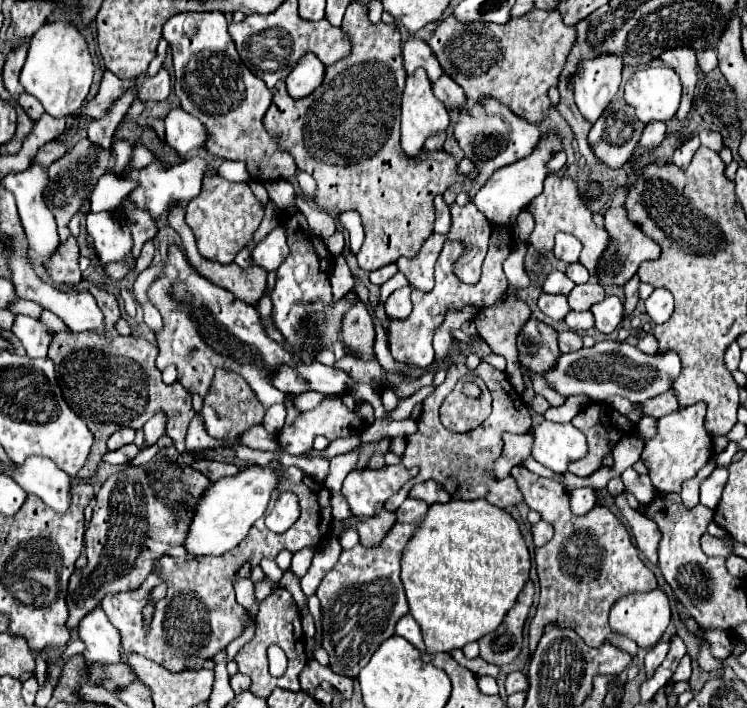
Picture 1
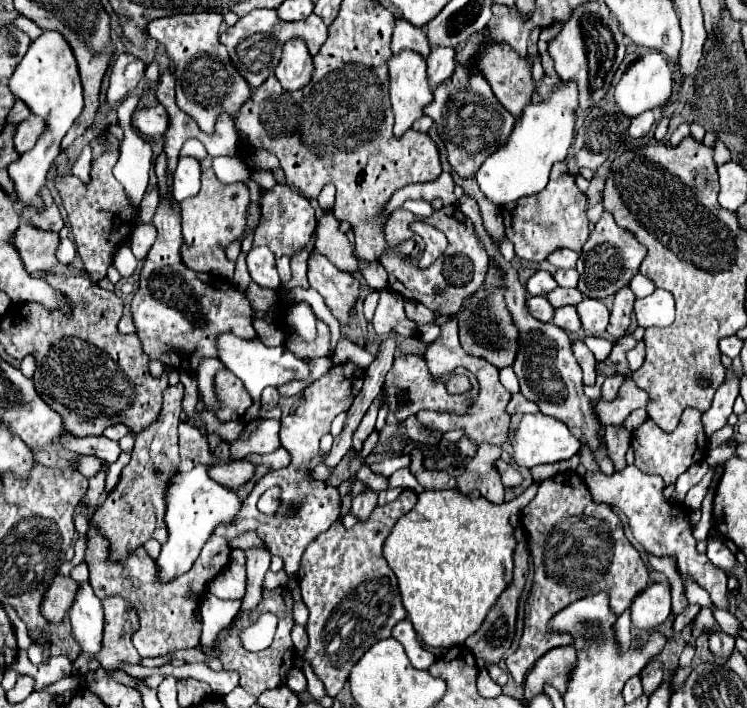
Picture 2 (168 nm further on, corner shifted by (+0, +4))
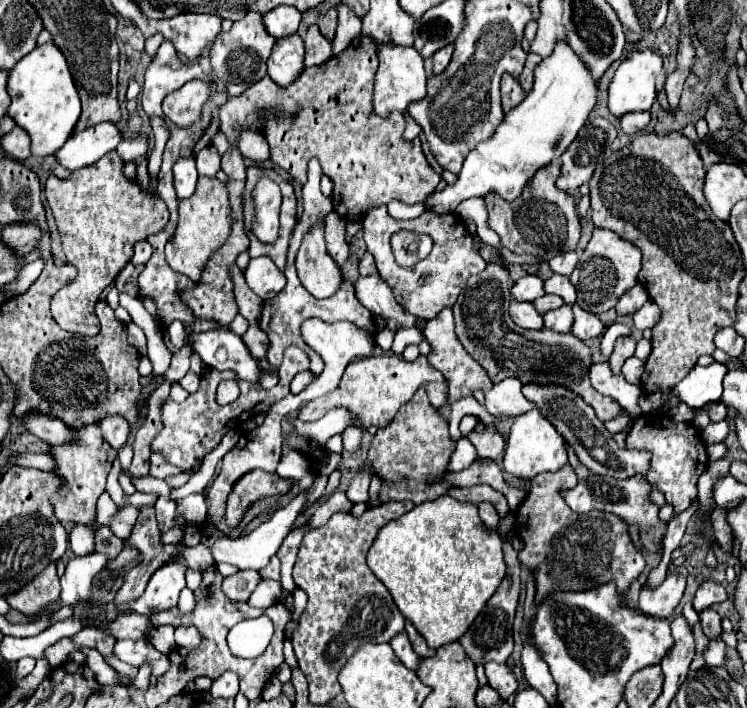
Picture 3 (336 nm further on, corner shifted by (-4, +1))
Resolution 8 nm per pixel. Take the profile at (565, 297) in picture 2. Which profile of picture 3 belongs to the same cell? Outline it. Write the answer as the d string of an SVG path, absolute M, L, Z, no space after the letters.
M543 295L543 297L539 297L537 301L533 301L533 305L535 305L535 309L537 309L539 313L547 313L547 311L551 311L551 309L561 307L563 301L561 301L561 297L557 297L557 295Z

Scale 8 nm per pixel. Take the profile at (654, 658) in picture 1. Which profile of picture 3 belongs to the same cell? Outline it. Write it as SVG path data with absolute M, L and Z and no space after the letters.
M705 581L699 589L697 589L697 595L693 599L693 607L697 613L701 613L703 609L711 607L713 603L719 603L719 601L725 601L727 599L727 591L723 585L719 583L713 583L713 581Z

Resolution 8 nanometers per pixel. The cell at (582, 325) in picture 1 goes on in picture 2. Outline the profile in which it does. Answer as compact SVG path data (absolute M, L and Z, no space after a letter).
M573 306L557 308L553 316L553 324L565 332L577 332L581 328L581 322L577 322L577 312L573 310Z

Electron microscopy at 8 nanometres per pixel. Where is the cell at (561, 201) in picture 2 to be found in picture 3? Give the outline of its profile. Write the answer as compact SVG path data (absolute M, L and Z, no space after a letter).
M553 161L553 165L547 165L535 173L533 181L527 185L523 195L513 203L497 195L489 197L485 195L485 203L489 209L489 225L499 233L501 243L513 253L533 255L543 263L547 263L555 255L573 251L577 247L581 237L581 219L577 213L575 197L569 195L567 191L557 189L559 175L561 175L561 163Z

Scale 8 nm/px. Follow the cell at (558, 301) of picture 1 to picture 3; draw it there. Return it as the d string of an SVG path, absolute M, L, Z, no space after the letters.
M513 301L509 307L509 313L519 327L525 327L525 329L543 329L545 327L543 315L537 313L537 309L533 309L533 303Z

